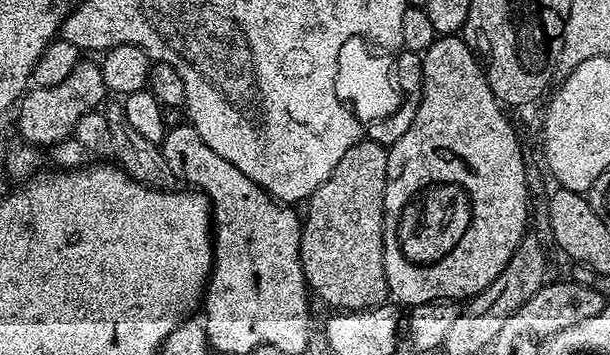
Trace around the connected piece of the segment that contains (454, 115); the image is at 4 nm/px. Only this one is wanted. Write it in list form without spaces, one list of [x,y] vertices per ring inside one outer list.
[[[442,35],[434,40],[432,47],[428,47],[422,54],[422,98],[420,99],[420,107],[416,111],[416,119],[412,119],[412,127],[408,127],[408,131],[404,131],[401,139],[396,139],[394,145],[389,146],[386,158],[388,159],[388,171],[386,172],[386,190],[384,191],[384,215],[382,216],[382,242],[384,243],[384,275],[386,276],[386,288],[389,296],[395,302],[403,301],[406,307],[415,305],[423,305],[429,301],[450,301],[458,299],[454,297],[462,297],[461,299],[469,299],[474,294],[484,291],[484,287],[488,287],[492,283],[492,279],[496,279],[496,275],[500,275],[500,271],[504,271],[504,267],[508,263],[508,259],[512,259],[512,251],[516,251],[516,247],[520,243],[522,237],[528,233],[528,209],[526,213],[526,197],[528,198],[528,190],[526,187],[526,162],[527,158],[522,157],[522,145],[518,142],[518,137],[514,134],[514,129],[510,126],[510,121],[505,117],[503,106],[500,104],[494,92],[490,90],[490,84],[486,82],[486,75],[480,61],[477,61],[475,50],[466,46],[466,42],[458,35]]]

